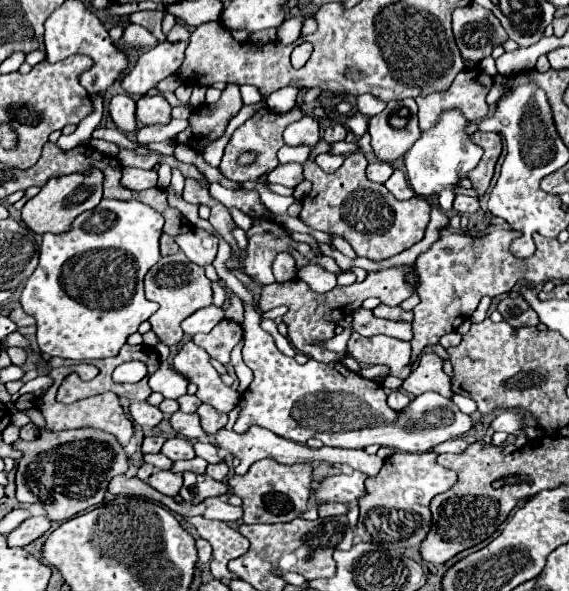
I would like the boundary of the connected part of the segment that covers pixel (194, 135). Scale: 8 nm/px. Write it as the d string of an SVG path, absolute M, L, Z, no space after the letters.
M227 84L221 98L215 104L203 104L191 116L189 137L187 131L180 132L174 140L179 144L187 144L198 152L203 152L207 142L223 136L229 120L241 110L243 102L239 96L239 84Z

